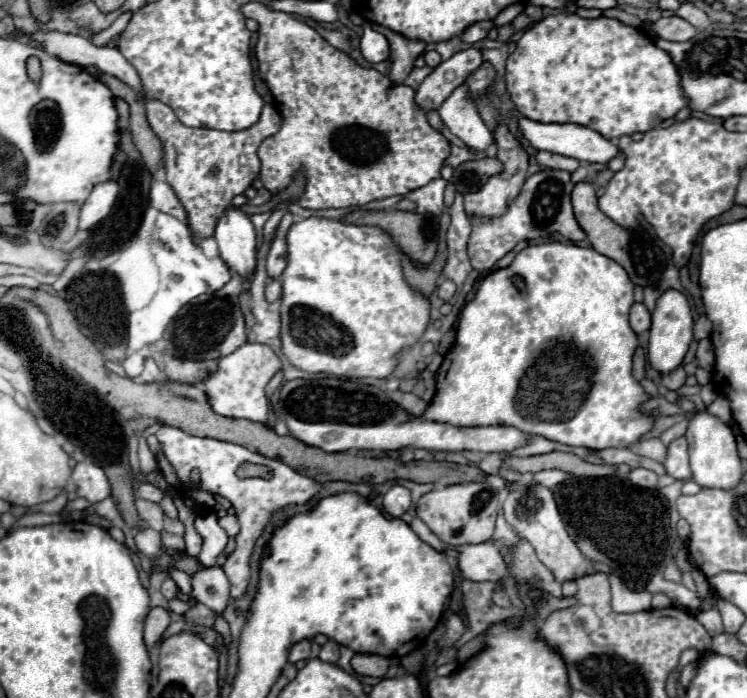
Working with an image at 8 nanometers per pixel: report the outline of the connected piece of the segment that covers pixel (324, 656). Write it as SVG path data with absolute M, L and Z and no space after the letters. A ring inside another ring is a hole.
M328 641L322 651L320 651L320 661L326 661L326 663L338 663L340 659L340 645L336 641Z

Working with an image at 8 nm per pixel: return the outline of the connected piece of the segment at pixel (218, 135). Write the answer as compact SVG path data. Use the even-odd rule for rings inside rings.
M156 99L146 101L146 115L150 127L160 137L166 151L168 185L174 189L176 197L188 213L192 239L200 243L202 239L214 235L216 219L230 207L232 199L236 195L244 195L244 191L258 177L258 145L280 129L282 117L274 105L264 105L258 123L242 131L214 131L206 127L190 129L178 121L178 117L168 105Z

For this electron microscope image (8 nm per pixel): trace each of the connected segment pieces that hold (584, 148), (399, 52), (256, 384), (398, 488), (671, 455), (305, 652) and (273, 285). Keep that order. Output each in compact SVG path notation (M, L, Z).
M516 115L516 123L518 129L522 131L524 139L536 149L536 151L550 151L550 153L558 153L564 157L572 157L578 161L588 161L588 163L608 163L612 157L616 157L620 153L620 149L616 147L614 141L604 139L600 133L584 127L584 125L574 125L574 123L538 123L532 119L526 119L522 115Z
M372 25L372 29L376 29L378 33L384 33L384 37L388 37L388 45L390 45L390 79L394 83L402 83L410 71L414 69L414 63L416 59L424 53L426 49L426 43L422 41L410 41L382 25Z
M244 343L234 353L220 357L218 369L202 381L210 407L218 415L242 417L242 419L248 419L248 421L266 423L268 421L268 407L266 407L264 387L270 381L270 377L274 377L274 373L278 369L280 369L280 359L268 345Z
M394 485L386 495L384 495L384 511L388 513L388 515L392 515L392 517L402 517L408 509L410 509L410 505L412 505L412 501L410 501L410 491L406 489L406 487L402 487L402 485Z
M680 437L680 439L674 439L670 445L668 445L668 457L664 461L664 467L666 467L666 473L674 479L690 479L692 477L692 471L690 471L690 465L688 465L688 445L686 445L686 437Z
M300 641L300 643L296 643L294 647L292 647L292 651L290 651L290 657L288 657L288 663L298 663L298 661L306 661L310 657L310 641Z
M270 281L268 285L266 285L266 301L268 303L274 303L274 301L278 301L280 299L280 295L282 295L282 285L280 285L280 281Z

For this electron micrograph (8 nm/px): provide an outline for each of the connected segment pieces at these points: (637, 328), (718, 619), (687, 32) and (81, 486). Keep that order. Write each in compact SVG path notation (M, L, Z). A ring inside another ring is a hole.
M634 303L630 309L630 327L634 333L642 333L650 329L650 313L642 303Z
M712 607L712 609L706 609L706 611L700 611L698 615L696 615L696 619L704 625L704 629L714 637L714 635L720 635L720 633L724 633L724 625L722 625L722 615L720 615L720 611L716 609L716 607Z
M660 17L650 25L650 35L654 39L666 39L666 41L688 41L696 35L696 27L692 27L688 21L680 17Z
M88 461L78 463L72 471L72 481L76 485L78 495L88 499L90 503L98 503L98 501L110 497L108 477L106 477L104 469L100 469L94 463L88 463Z

